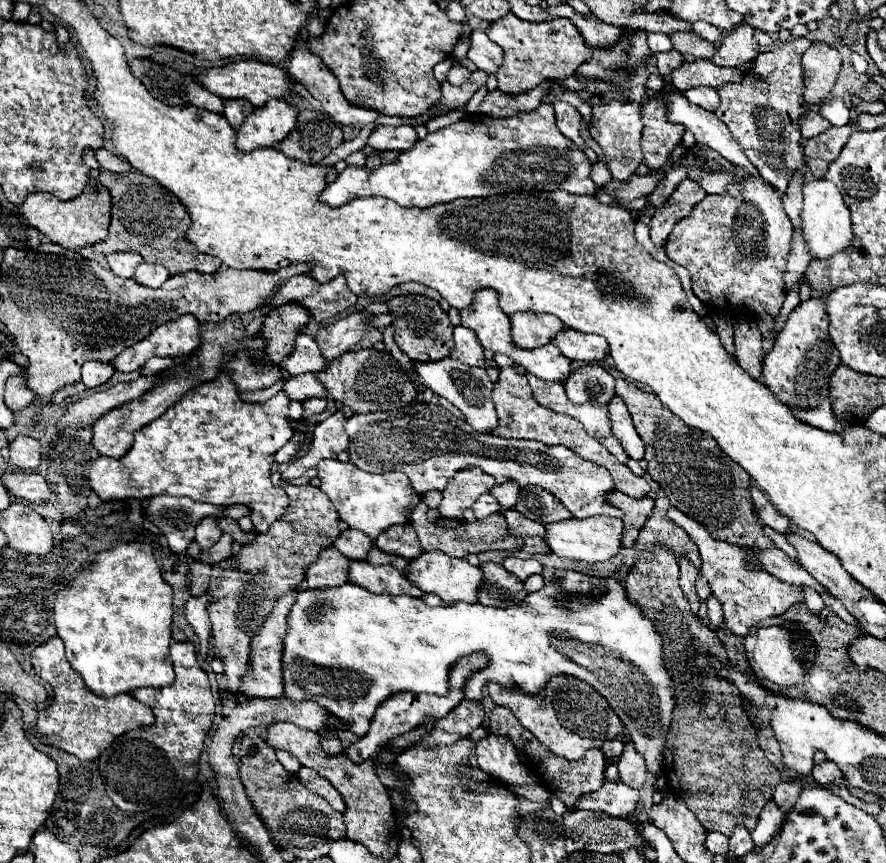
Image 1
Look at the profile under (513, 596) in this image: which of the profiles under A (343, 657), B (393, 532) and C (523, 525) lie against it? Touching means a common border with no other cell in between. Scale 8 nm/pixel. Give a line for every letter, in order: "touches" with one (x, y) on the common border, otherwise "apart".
A: touches (501, 606)
B: apart
C: apart

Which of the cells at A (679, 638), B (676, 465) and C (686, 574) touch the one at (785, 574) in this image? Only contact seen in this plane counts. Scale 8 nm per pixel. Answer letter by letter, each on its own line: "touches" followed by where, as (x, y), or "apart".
A: apart
B: touches (763, 549)
C: apart

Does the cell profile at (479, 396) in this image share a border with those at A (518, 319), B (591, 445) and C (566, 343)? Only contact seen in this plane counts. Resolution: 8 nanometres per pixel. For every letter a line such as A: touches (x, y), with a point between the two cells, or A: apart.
A: apart
B: touches (494, 406)
C: apart

